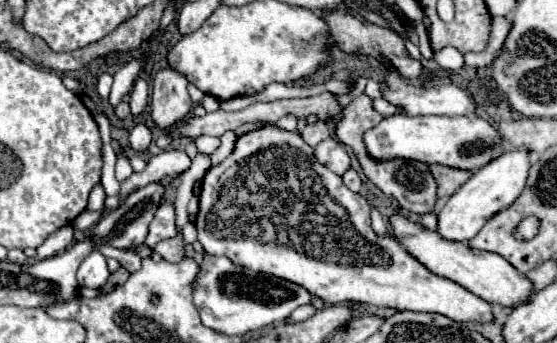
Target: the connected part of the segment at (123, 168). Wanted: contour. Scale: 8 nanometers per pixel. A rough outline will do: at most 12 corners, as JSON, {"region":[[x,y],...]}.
{"region":[[116,154],[116,178],[124,182],[132,176],[130,160]]}

